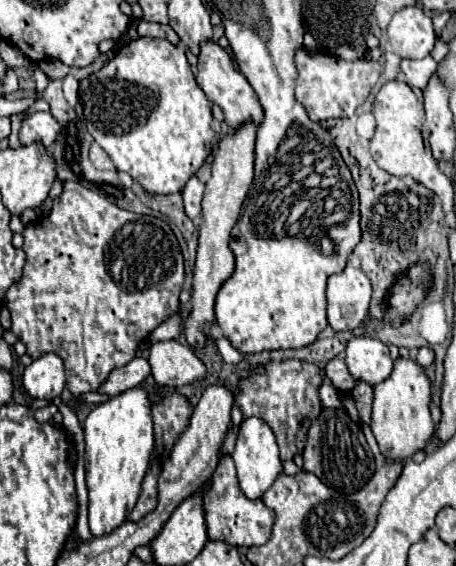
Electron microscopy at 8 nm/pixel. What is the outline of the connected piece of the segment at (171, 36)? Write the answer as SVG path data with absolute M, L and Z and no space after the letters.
M141 20L137 32L139 32L139 36L165 38L165 40L169 40L169 42L175 44L175 46L179 44L179 36L177 36L177 34L173 32L173 28L167 26L167 24L153 24L153 22L145 22L145 20Z

